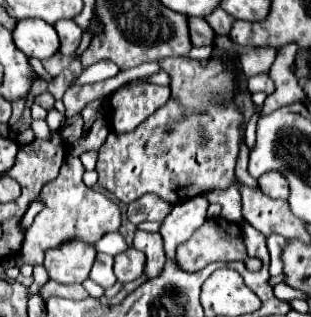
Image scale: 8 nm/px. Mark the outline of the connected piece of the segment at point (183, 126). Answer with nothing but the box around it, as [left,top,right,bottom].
[97,57,243,203]

